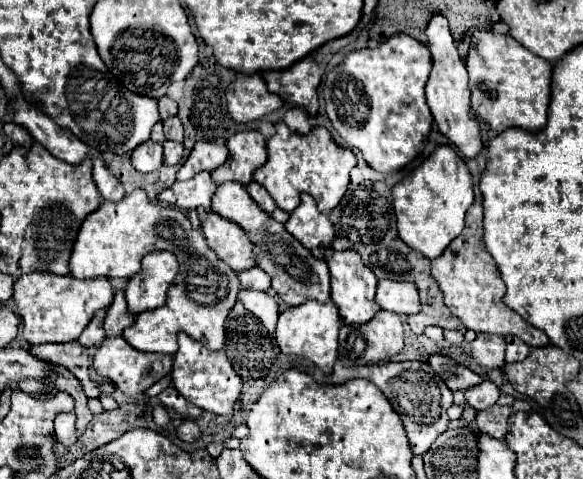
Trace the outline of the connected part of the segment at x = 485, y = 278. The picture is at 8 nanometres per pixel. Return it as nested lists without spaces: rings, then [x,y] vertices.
[[[475,201],[469,207],[463,233],[457,239],[453,239],[437,259],[431,261],[431,275],[435,277],[439,289],[445,295],[445,305],[455,317],[463,321],[467,329],[477,333],[493,333],[501,337],[515,335],[529,347],[549,345],[549,337],[543,331],[529,325],[521,315],[517,315],[503,303],[505,283],[501,281],[495,259],[483,245],[483,205],[479,201]]]

